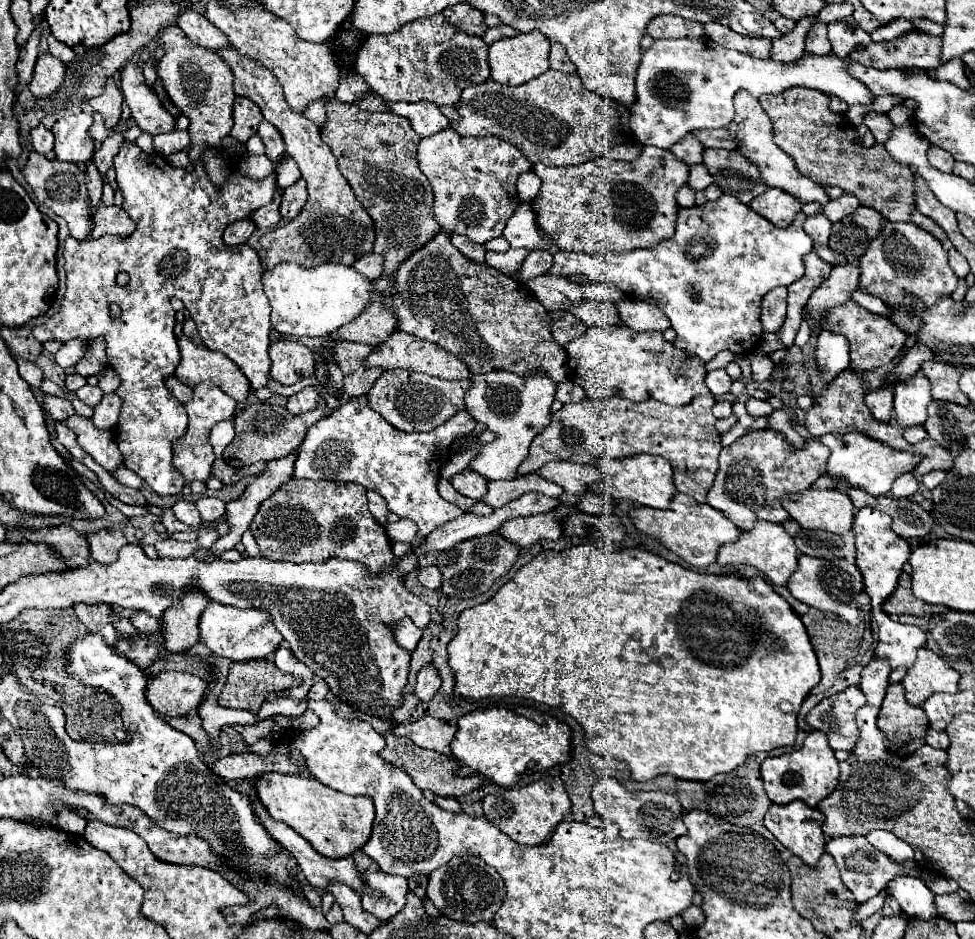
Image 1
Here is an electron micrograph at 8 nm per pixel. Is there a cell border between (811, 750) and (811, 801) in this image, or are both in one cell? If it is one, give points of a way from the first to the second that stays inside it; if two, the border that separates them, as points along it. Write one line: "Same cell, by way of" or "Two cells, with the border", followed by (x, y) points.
Same cell, by way of (810, 776)

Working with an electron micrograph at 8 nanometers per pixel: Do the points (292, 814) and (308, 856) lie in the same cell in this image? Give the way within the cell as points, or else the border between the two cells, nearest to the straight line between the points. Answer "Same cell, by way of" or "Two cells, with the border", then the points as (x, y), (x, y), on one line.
Two cells, with the border (258, 796), (264, 807), (266, 807), (276, 821), (287, 823), (296, 833), (303, 835), (304, 839), (309, 841), (318, 853), (330, 859), (348, 857)

